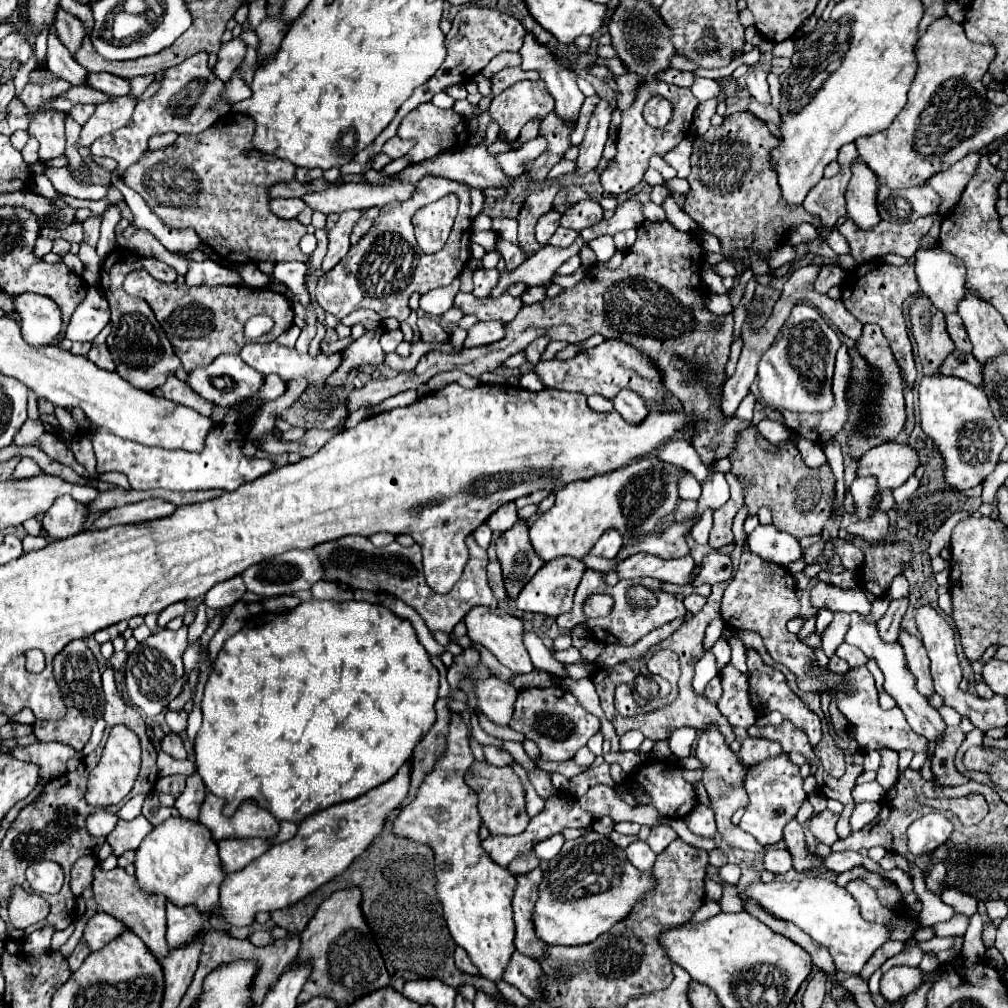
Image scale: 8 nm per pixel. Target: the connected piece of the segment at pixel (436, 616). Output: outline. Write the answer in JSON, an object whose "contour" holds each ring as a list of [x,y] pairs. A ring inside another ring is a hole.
{"contour":[[[349,535],[341,537],[337,541],[327,541],[315,547],[317,555],[321,557],[325,571],[327,571],[327,581],[339,581],[349,585],[351,589],[367,589],[367,591],[379,591],[379,593],[391,593],[405,601],[409,607],[413,607],[423,621],[427,623],[429,631],[443,631],[451,633],[453,627],[473,609],[479,605],[485,607],[497,607],[497,599],[491,593],[491,587],[487,583],[487,573],[485,567],[489,563],[487,551],[477,545],[475,537],[469,535],[467,539],[469,547],[469,563],[457,581],[457,587],[451,589],[447,595],[435,593],[427,583],[423,575],[423,565],[421,565],[421,547],[415,543],[413,547],[403,547],[397,541],[391,545],[379,549],[375,547],[367,537],[359,535]]]}

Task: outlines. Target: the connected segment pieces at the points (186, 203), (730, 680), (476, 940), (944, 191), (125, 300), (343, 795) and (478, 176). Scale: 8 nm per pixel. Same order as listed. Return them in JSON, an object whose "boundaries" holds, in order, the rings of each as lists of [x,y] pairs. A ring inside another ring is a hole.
{"boundaries":[[[[229,113],[221,117],[213,127],[205,129],[199,135],[179,135],[177,141],[169,147],[157,149],[157,151],[145,151],[129,171],[121,173],[121,179],[127,187],[135,189],[145,203],[151,207],[151,211],[173,229],[185,229],[193,227],[201,241],[205,241],[221,259],[231,263],[247,263],[247,261],[301,261],[307,263],[309,257],[299,251],[299,239],[307,233],[305,225],[301,225],[297,219],[285,221],[277,219],[269,211],[269,195],[267,189],[275,181],[291,181],[295,177],[293,163],[277,159],[273,155],[263,155],[253,149],[251,137],[255,133],[253,119],[241,113]]],[[[727,663],[725,671],[721,671],[721,677],[725,679],[721,679],[723,697],[717,703],[719,711],[729,719],[733,727],[751,727],[759,715],[751,705],[747,675]]],[[[451,713],[449,721],[449,733],[447,733],[447,749],[441,757],[437,757],[433,771],[425,775],[417,797],[393,819],[393,833],[399,837],[409,837],[415,843],[429,845],[435,855],[435,891],[437,899],[443,907],[443,917],[447,923],[447,929],[455,943],[467,951],[471,957],[471,963],[479,967],[481,977],[499,981],[503,977],[503,971],[509,963],[509,955],[515,951],[513,937],[515,937],[515,923],[513,923],[513,911],[511,911],[511,899],[515,891],[515,875],[507,871],[507,867],[497,867],[493,859],[489,859],[489,853],[481,847],[479,839],[479,813],[477,813],[477,793],[467,787],[463,775],[469,769],[469,765],[475,761],[471,747],[469,747],[469,729],[459,713]]],[[[969,153],[965,159],[961,159],[957,165],[949,167],[947,171],[931,177],[931,187],[941,195],[941,207],[939,213],[947,215],[949,211],[953,211],[955,203],[959,201],[963,187],[969,183],[969,179],[973,177],[977,163],[981,159],[981,153]]],[[[115,247],[103,259],[103,265],[99,271],[99,275],[101,275],[99,287],[105,293],[105,297],[109,301],[109,309],[111,309],[111,333],[107,337],[107,347],[117,365],[117,373],[125,381],[129,381],[133,387],[151,393],[153,389],[157,389],[165,383],[167,375],[173,373],[181,365],[181,361],[173,353],[173,347],[171,347],[165,331],[161,329],[159,321],[155,319],[151,307],[147,307],[147,303],[143,299],[131,297],[123,291],[125,275],[135,269],[145,269],[149,273],[175,273],[175,271],[159,259],[143,257],[125,247]]],[[[305,601],[293,611],[285,613],[263,613],[249,621],[251,625],[243,627],[239,633],[229,637],[215,661],[213,673],[205,685],[205,695],[201,701],[203,709],[203,725],[193,741],[193,753],[197,763],[197,773],[201,775],[207,789],[225,799],[225,815],[233,815],[237,807],[245,801],[259,803],[259,795],[265,797],[269,811],[275,815],[277,821],[293,821],[301,823],[307,815],[327,809],[335,803],[351,801],[361,797],[373,787],[389,781],[399,767],[409,761],[413,747],[427,735],[427,731],[435,723],[435,701],[439,691],[439,671],[431,663],[429,653],[417,641],[415,629],[407,619],[399,619],[383,605],[373,605],[367,601]]],[[[479,145],[479,147],[463,147],[461,151],[447,151],[447,153],[439,153],[435,159],[427,159],[423,163],[417,163],[417,165],[409,165],[405,171],[401,171],[399,175],[391,177],[387,183],[391,181],[409,181],[409,183],[417,183],[423,175],[427,173],[433,173],[433,175],[441,175],[441,177],[447,177],[447,179],[453,179],[453,181],[459,181],[459,183],[465,183],[473,189],[481,189],[485,191],[487,187],[501,187],[501,185],[507,185],[507,177],[503,175],[503,171],[500,167],[497,167],[497,161],[495,157],[487,151],[487,147]]]]}

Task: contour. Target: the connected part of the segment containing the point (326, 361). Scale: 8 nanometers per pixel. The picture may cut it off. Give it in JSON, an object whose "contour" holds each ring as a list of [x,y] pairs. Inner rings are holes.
{"contour":[[[269,341],[269,343],[247,343],[241,349],[241,357],[243,357],[243,361],[247,365],[251,365],[253,369],[257,369],[263,377],[267,377],[271,373],[277,373],[283,379],[285,385],[289,385],[295,379],[305,379],[307,381],[307,391],[309,393],[315,393],[315,391],[319,391],[325,385],[327,377],[339,367],[339,363],[343,359],[343,353],[341,351],[339,353],[333,353],[333,355],[319,353],[319,355],[311,357],[309,353],[301,355],[295,349],[289,349],[289,347],[285,347],[285,345],[277,343],[277,341]]]}

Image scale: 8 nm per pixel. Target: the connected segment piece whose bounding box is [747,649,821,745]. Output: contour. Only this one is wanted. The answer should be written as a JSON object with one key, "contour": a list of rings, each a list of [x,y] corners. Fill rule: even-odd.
{"contour":[[[753,649],[747,651],[747,665],[749,665],[749,683],[751,683],[751,695],[753,695],[753,705],[759,709],[759,705],[767,705],[769,711],[779,711],[783,713],[785,719],[789,719],[795,727],[799,727],[801,731],[807,733],[809,737],[809,743],[811,745],[817,745],[821,741],[821,721],[819,717],[805,707],[805,703],[787,687],[785,683],[785,677],[781,671],[777,671],[775,667],[769,667],[761,661],[759,653],[755,653]]]}

